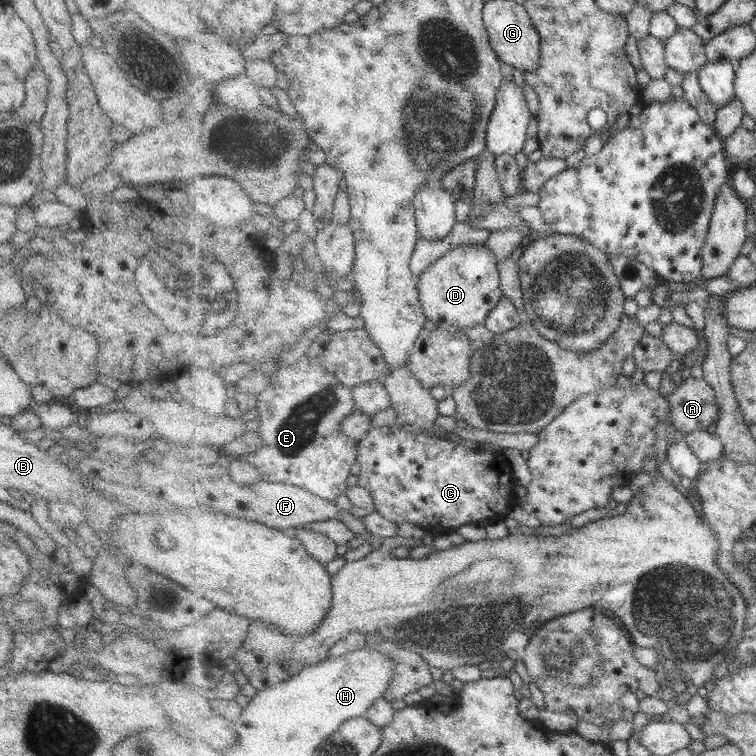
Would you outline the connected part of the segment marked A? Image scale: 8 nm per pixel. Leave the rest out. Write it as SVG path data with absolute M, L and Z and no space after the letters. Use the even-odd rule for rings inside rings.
M688 378L668 396L671 424L677 431L689 435L706 431L720 418L720 404L716 392L707 382Z

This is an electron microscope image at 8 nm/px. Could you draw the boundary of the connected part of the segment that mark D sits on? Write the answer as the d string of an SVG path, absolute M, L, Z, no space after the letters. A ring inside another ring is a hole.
M463 244L448 250L441 258L431 263L418 278L420 301L427 318L436 323L437 328L450 333L458 333L473 325L483 325L490 312L499 304L502 291L502 274L498 267L498 256L486 245Z

